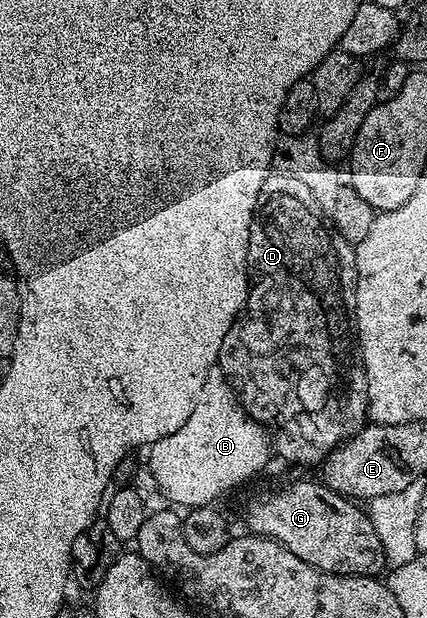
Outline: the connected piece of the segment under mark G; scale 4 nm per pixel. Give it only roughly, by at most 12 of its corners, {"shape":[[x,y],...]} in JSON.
{"shape":[[323,482],[264,491],[247,530],[335,575],[379,576],[371,517]]}

